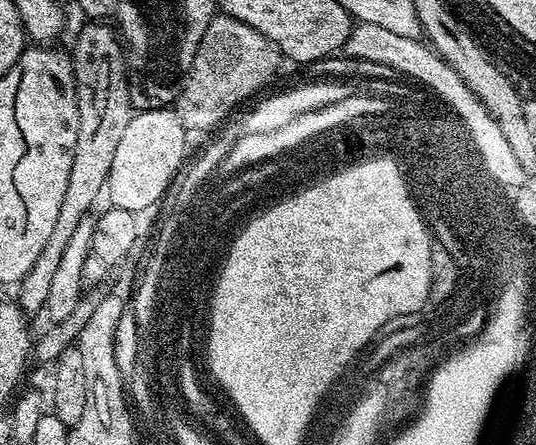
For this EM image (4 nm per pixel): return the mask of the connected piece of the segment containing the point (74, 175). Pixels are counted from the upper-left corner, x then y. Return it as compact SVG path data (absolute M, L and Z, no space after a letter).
M87 22L75 36L75 49L70 49L71 63L75 65L75 97L79 121L77 122L77 146L73 150L73 166L69 170L69 186L65 186L65 198L61 198L61 210L57 210L57 222L49 240L37 254L37 262L18 281L17 303L24 313L40 311L49 298L49 285L53 283L53 273L65 254L73 230L88 217L95 199L104 195L107 175L113 166L113 154L117 154L117 142L129 126L133 109L127 85L127 61L121 36L110 23Z

